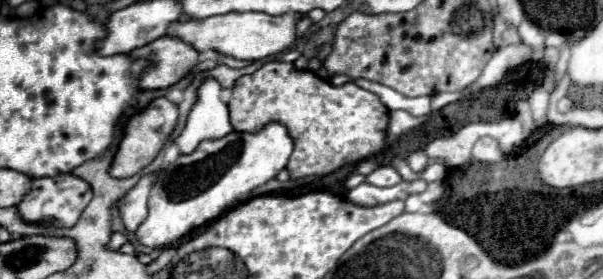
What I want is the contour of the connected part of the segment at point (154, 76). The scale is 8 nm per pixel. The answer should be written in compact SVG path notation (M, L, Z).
M169 34L133 50L131 58L145 58L151 62L151 68L139 82L143 90L169 88L189 76L189 72L199 64L199 52L191 44Z

